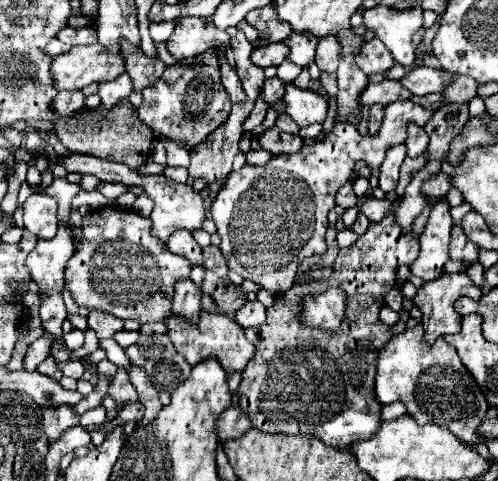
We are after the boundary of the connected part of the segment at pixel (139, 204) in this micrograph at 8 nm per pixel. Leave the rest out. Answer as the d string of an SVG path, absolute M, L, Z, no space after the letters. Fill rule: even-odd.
M141 194L141 196L137 196L137 200L133 204L133 210L141 216L149 216L151 210L153 210L153 200L147 194Z

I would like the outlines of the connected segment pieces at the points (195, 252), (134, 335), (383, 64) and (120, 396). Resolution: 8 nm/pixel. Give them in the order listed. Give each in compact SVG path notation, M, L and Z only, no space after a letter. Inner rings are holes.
M177 232L175 236L171 236L171 240L167 242L169 250L173 254L185 256L193 266L203 266L203 256L201 256L201 248L195 242L195 238L191 236L191 232Z
M123 330L123 332L117 332L113 338L117 340L117 344L119 344L119 346L127 348L127 346L131 346L131 344L135 344L135 342L137 342L139 332L127 332L127 330Z
M373 38L363 44L361 54L357 56L357 64L367 76L371 76L371 74L389 70L395 62L391 62L391 54L385 50L383 42L379 38Z
M117 370L115 378L109 384L107 394L117 402L117 404L129 404L129 402L137 402L137 392L133 388L133 384L129 382L129 374L125 370Z

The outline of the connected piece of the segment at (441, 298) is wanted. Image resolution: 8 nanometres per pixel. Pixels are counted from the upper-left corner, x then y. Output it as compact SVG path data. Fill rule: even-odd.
M459 272L459 274L441 274L437 280L425 282L425 284L417 290L413 302L415 302L415 306L417 306L417 308L421 310L421 314L423 314L421 324L423 324L423 330L425 330L425 340L427 340L429 344L433 344L439 336L455 334L455 332L461 330L461 316L455 314L455 310L453 310L455 300L461 298L461 296L467 296L467 298L471 298L471 300L479 300L479 298L481 298L481 288L477 288L477 286L469 280L469 276L467 276L465 272Z

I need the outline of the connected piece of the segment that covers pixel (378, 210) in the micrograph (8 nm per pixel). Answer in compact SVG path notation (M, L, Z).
M367 198L367 200L361 204L359 210L369 218L369 222L379 222L379 220L383 220L383 216L387 214L389 208L391 208L391 202L389 202L389 200Z

